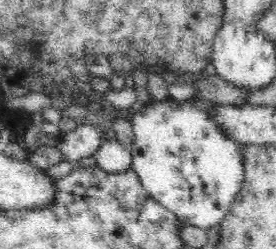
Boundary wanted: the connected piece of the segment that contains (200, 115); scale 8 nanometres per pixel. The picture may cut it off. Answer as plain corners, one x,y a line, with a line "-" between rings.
197,96
181,102
171,98
169,102
166,100
146,104
142,110
126,116
135,135
131,145
131,166
139,175
143,188
156,202
175,213
183,224
191,224
205,230
220,224
229,214
245,178
240,144
220,130
215,117
209,113
212,106
205,98

